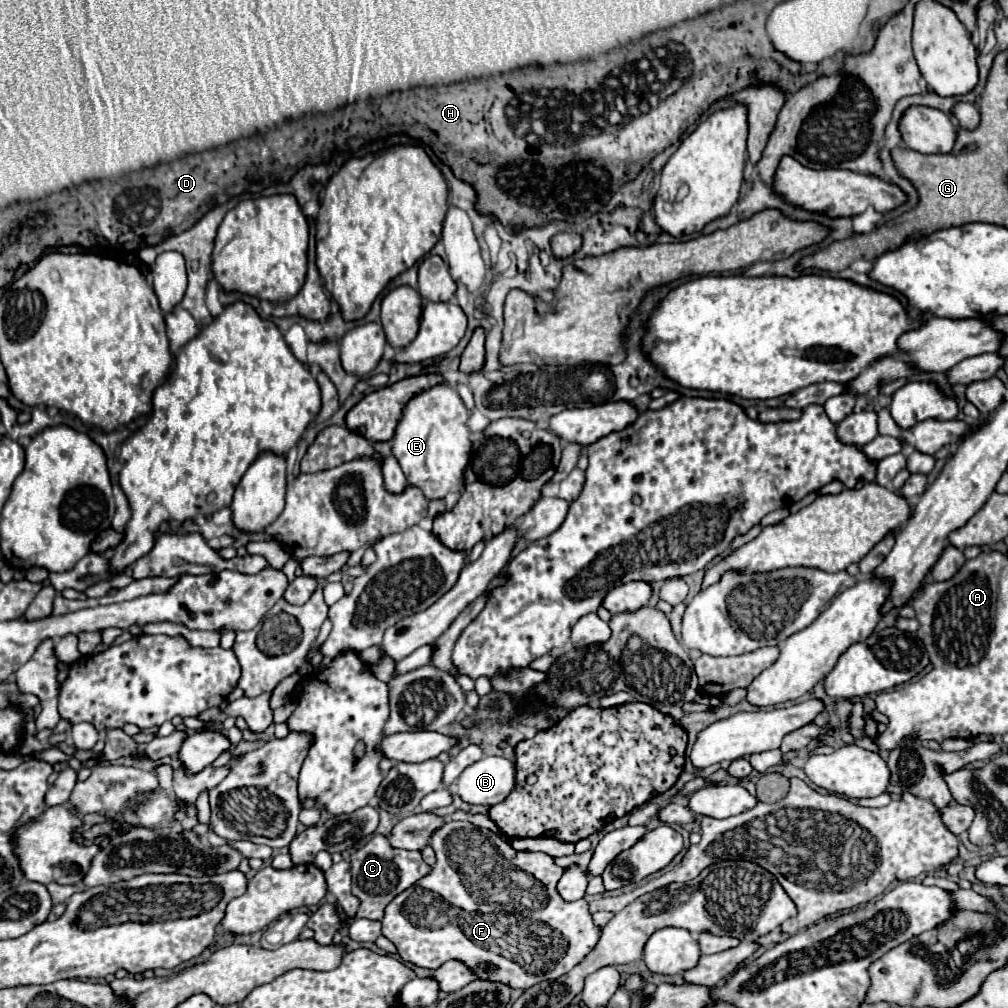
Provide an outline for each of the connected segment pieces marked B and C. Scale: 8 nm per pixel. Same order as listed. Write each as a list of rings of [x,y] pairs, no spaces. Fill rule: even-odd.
[[[484,756],[464,768],[456,780],[456,794],[468,804],[494,806],[502,802],[514,788],[516,768],[500,756]]]
[[[374,834],[350,856],[350,872],[352,872],[352,894],[360,898],[360,910],[354,918],[370,918],[382,920],[384,908],[406,888],[416,884],[422,876],[430,872],[430,866],[422,860],[418,850],[400,850],[390,848],[388,836]]]

